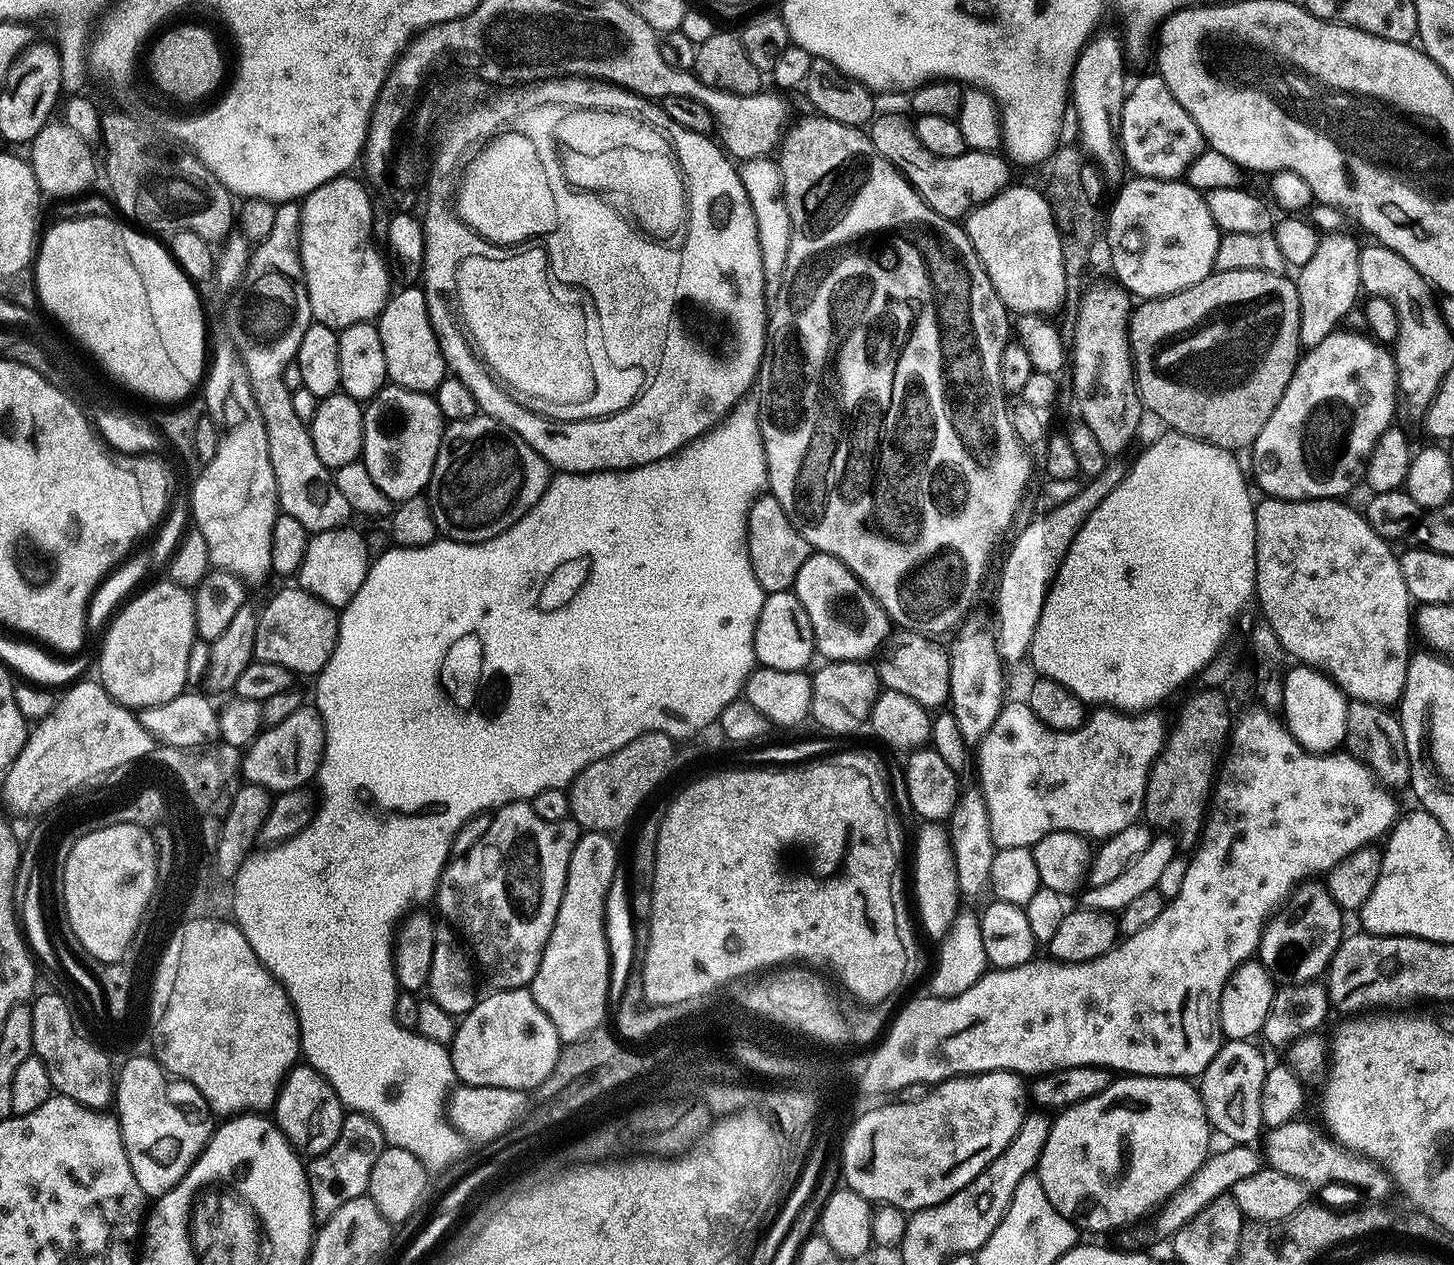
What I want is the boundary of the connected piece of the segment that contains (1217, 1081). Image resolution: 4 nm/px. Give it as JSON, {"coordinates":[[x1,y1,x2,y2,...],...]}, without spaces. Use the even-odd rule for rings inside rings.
{"coordinates":[[1228,1040,1221,1043,1218,1054,1206,1066,1206,1070,1198,1077,1198,1091,1200,1101,1204,1103,1204,1109,1208,1115,1208,1123,1225,1136,1225,1141,1232,1144,1251,1145,1252,1139,1259,1137,1262,1132,1262,1082,1266,1078,1270,1067,1269,1061,1264,1061,1264,1056,1255,1048,1252,1040]]}

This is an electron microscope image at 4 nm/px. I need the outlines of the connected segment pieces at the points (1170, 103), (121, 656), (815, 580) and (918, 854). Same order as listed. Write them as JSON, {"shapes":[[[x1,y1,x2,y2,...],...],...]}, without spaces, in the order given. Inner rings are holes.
{"shapes":[[[1158,74,1144,76,1129,92,1127,89,1120,110,1118,135,1125,165,1131,171,1133,168,1136,176,1149,176,1155,180,1181,179,1206,148,1204,135,1198,130,1194,118,1190,118,1190,114,1184,109,1182,102,1178,102,1178,98,1174,98,1174,94,1170,94,1166,82]],[[171,582,156,584,145,590,141,596,133,595,111,617,107,625,108,633,104,636,104,645,100,648,99,683,103,684,117,702,125,708,139,710,153,708,170,698,179,696,188,684,187,662,190,657,191,644,197,640,196,619,194,618,193,593,187,588,180,588]],[[813,551,808,555,796,575,794,591,810,614,816,650,825,661,867,661,883,646,884,639,893,635,894,625,883,606,844,563,830,554]],[[924,822,919,826,921,828,916,832,916,845,912,848,912,868,910,864,910,888,911,891,912,888,916,891,914,912,918,917,919,927,921,924,925,934,933,936,933,941,939,942,947,934,957,912,961,911,962,893,956,873,952,835,948,833,947,827,940,822]]]}

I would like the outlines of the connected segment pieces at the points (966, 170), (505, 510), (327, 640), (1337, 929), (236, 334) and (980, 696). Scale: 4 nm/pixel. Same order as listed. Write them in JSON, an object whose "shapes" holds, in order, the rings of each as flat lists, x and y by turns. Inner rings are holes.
{"shapes":[[[883,112,867,125,868,137,874,142,878,154,889,160,907,178,913,190,935,212,942,214,942,218,963,221,968,213,1009,187,1010,164,999,151,969,150,954,158,942,158,942,154,933,154,922,146,922,138,918,138,911,119,907,120,900,112]],[[477,414,465,420,451,421,444,429,444,437,434,462,432,477,426,495,437,529,449,540,460,540,464,544,480,544,484,540,502,534,514,522,518,522,542,498,548,489,550,469,548,464,529,444,522,442,506,426,494,418]],[[293,586,293,588,284,588,277,596,272,596,268,600,268,605,258,612,256,621,256,651,254,653,256,660,265,660,274,662,278,665,284,665,291,669,293,673,309,678,315,677,326,666,326,662,334,654,336,649,336,639,340,637,340,617,337,609,325,600,309,592,307,588]],[[1319,879,1304,880,1287,897,1283,907,1265,923,1260,934,1258,959,1272,973,1273,981,1284,986,1311,984,1323,977,1332,962,1332,955,1346,935,1345,913,1334,902,1327,883,1320,881,1319,884,1316,880]],[[280,202,276,204,274,226,261,244,251,249,248,265,240,277,237,291,228,300,228,309,224,312,224,320,228,323,228,336,232,339,231,347,240,364,244,367,250,382,250,390,254,394,254,402,262,414,262,422,266,426,266,442,270,466,274,470,276,498,278,508,283,515,298,518,302,526,309,532,325,532,335,528,343,528,349,523,348,516,353,515,352,507,342,498,336,485,333,469,327,468,318,458,318,450,314,450,312,433,309,425,298,418,292,401,293,392,286,386,284,371,286,366,296,358,298,346,302,346,302,334,314,322,310,310,310,298,304,285,304,266,300,261,300,204,296,202]],[[969,615,955,629,950,644,950,674,948,675,948,695,950,711,962,730,962,738,970,746,979,745,980,739,994,726,994,718,1004,709,1004,668,1000,658,1000,646,995,631,984,632,984,620,980,616]]]}

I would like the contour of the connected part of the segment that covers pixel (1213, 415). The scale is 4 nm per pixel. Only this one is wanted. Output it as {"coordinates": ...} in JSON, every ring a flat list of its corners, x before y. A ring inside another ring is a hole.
{"coordinates":[[1266,270,1213,271,1202,282,1169,296,1144,298,1128,322,1140,401,1174,432,1219,448,1251,448,1274,414,1302,355,1300,299,1295,279]]}

